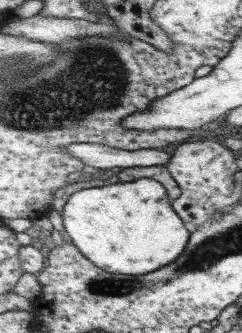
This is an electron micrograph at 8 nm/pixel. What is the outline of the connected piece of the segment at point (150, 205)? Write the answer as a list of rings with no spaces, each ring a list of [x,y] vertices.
[[[152,178],[78,190],[60,214],[72,243],[107,273],[146,275],[158,271],[174,263],[191,239],[167,187]]]

